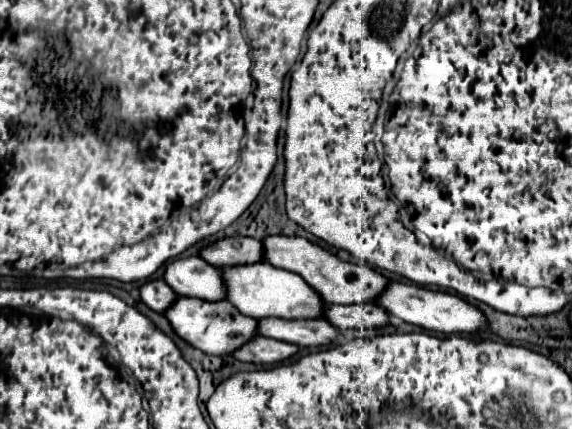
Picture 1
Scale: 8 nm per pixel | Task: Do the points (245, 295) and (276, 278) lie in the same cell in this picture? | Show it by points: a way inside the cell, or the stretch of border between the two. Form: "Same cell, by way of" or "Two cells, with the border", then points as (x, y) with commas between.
Same cell, by way of (252, 301)

